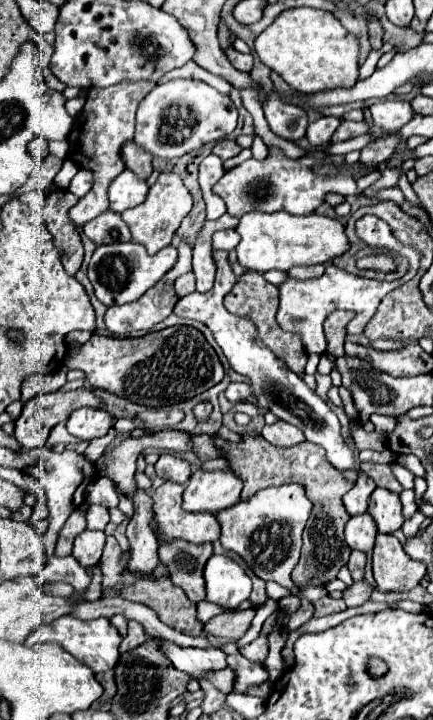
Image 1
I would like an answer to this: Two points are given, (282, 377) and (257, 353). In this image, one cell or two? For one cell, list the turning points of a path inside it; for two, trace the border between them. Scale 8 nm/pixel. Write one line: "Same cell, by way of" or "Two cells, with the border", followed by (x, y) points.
Same cell, by way of (269, 367)

